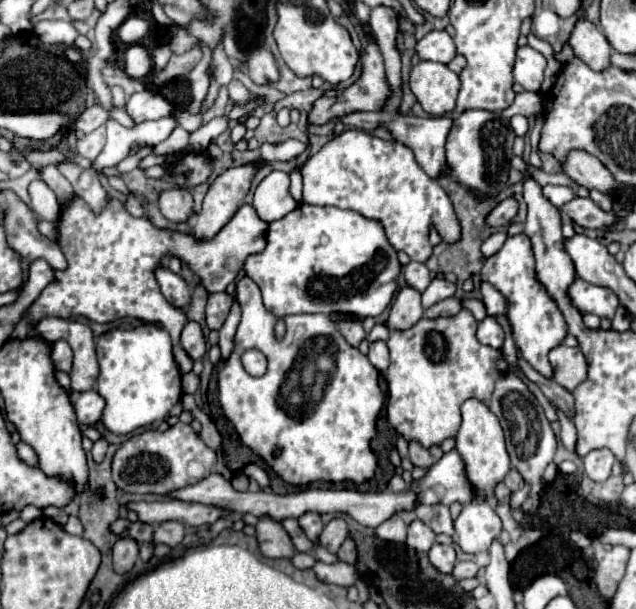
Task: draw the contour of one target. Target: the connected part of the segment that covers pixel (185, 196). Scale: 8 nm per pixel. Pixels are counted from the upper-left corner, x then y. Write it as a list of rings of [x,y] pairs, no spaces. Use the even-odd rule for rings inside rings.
[[[170,189],[162,191],[158,203],[162,215],[174,223],[184,223],[194,213],[194,201],[188,189]]]

